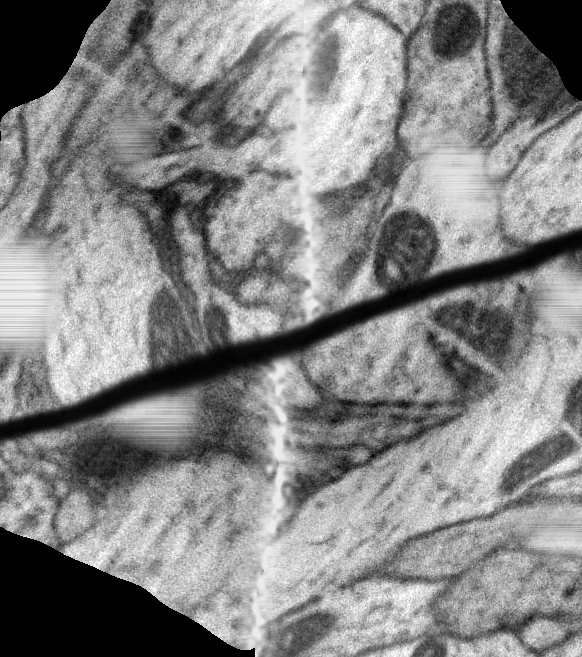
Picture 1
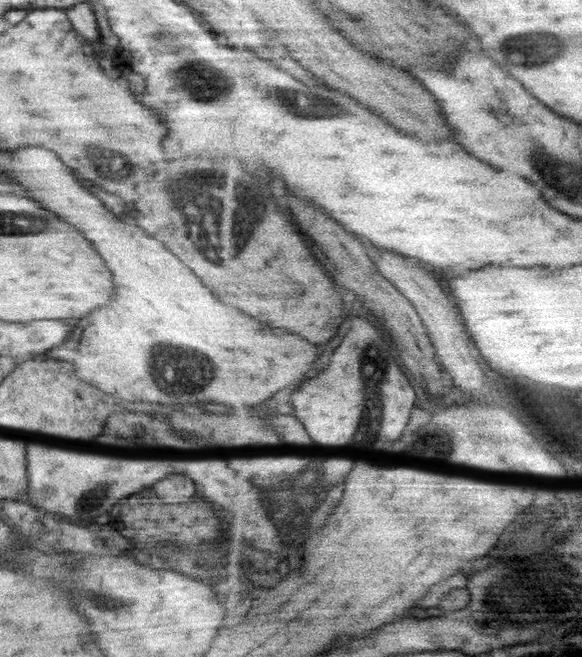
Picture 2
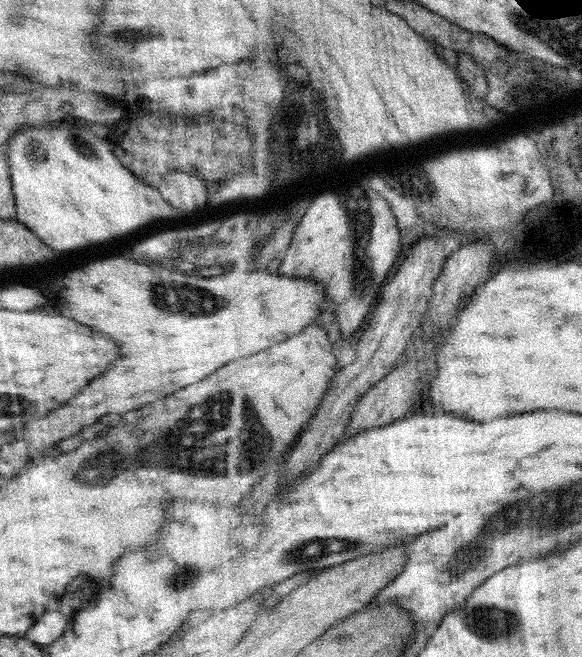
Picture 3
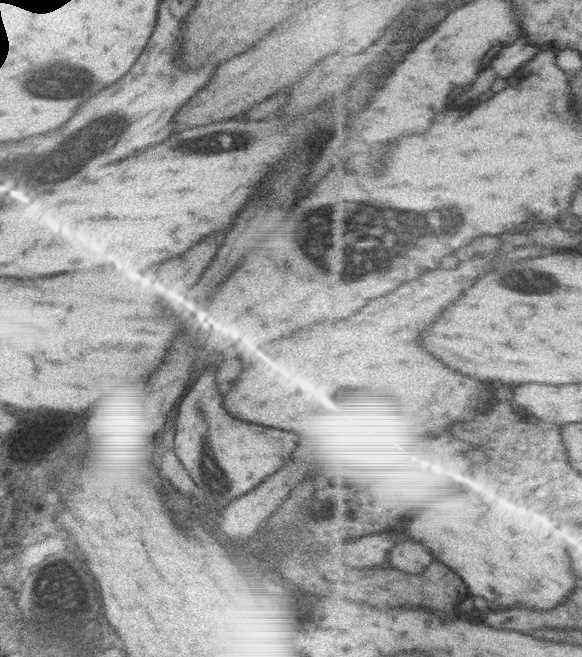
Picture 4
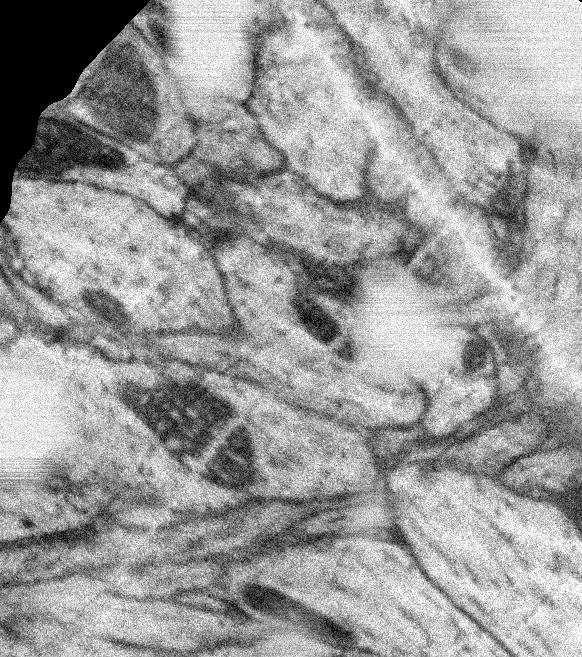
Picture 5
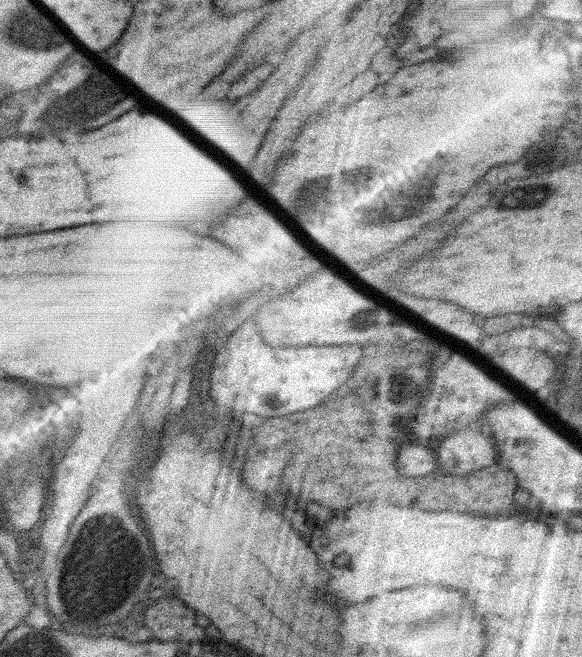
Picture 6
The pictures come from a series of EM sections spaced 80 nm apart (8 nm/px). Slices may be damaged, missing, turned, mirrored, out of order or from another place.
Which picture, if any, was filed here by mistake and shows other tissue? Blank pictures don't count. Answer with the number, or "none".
none

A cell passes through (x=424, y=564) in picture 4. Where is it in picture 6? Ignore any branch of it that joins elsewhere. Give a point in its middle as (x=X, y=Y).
(x=467, y=452)

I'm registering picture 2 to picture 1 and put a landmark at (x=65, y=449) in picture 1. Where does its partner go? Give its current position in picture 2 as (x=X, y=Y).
(x=581, y=451)

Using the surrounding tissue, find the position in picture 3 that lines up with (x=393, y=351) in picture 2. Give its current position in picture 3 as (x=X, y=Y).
(x=380, y=303)

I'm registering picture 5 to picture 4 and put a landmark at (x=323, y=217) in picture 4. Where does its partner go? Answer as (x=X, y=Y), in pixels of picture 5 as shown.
(x=215, y=471)

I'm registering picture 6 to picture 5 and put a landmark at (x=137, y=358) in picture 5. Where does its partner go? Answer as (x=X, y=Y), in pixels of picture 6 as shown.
(x=476, y=186)

